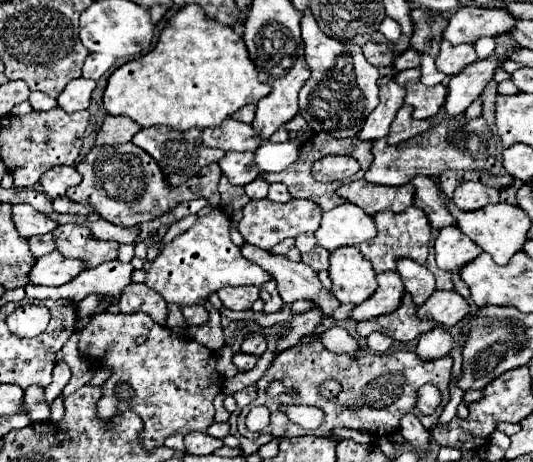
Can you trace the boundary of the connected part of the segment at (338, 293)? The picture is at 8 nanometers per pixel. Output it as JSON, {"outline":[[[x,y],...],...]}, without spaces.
{"outline":[[[357,246],[339,248],[331,252],[329,260],[329,276],[333,282],[331,290],[341,304],[361,304],[377,290],[373,266],[363,258]]]}

